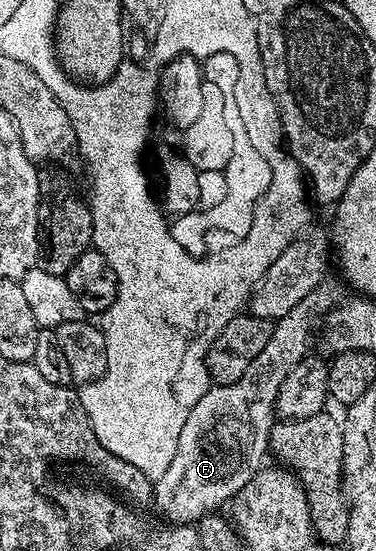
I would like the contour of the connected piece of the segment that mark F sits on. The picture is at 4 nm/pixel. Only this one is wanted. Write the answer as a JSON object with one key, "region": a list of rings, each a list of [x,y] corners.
{"region":[[[325,284],[318,286],[315,292],[311,292],[311,296],[295,304],[295,308],[287,312],[287,316],[276,319],[266,347],[251,360],[250,367],[243,372],[239,380],[227,385],[212,385],[208,392],[199,398],[195,407],[191,408],[179,434],[175,457],[171,460],[167,472],[156,479],[153,486],[154,509],[163,513],[166,521],[176,525],[199,522],[204,515],[218,511],[221,505],[232,501],[260,470],[264,463],[263,458],[268,455],[270,430],[275,421],[277,398],[279,387],[283,384],[283,376],[287,376],[287,372],[291,372],[291,368],[295,368],[295,364],[299,364],[299,360],[303,360],[310,353],[309,333],[313,330],[313,321],[332,311],[338,301],[336,292],[328,290],[327,287]]]}

